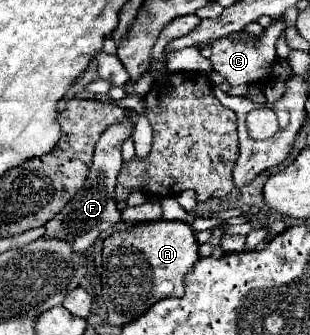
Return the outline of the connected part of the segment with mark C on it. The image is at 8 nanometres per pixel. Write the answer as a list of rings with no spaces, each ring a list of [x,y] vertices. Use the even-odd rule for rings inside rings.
[[[282,17],[282,19],[272,19],[272,23],[266,27],[266,33],[258,37],[244,39],[244,41],[222,37],[214,41],[210,47],[212,49],[212,57],[210,57],[212,69],[220,73],[228,85],[250,85],[250,83],[270,79],[272,67],[276,63],[276,43],[278,43],[278,37],[284,35],[284,31],[286,31],[286,21]]]

